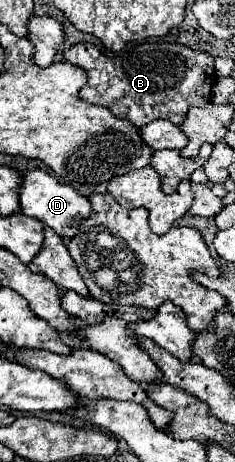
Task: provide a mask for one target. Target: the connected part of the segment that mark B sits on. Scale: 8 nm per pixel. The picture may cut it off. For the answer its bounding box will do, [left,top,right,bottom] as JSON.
[63,33,217,127]

